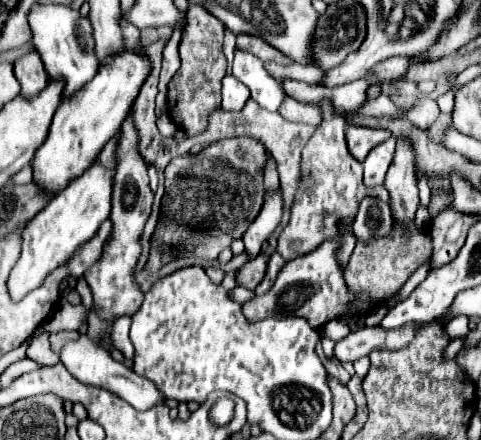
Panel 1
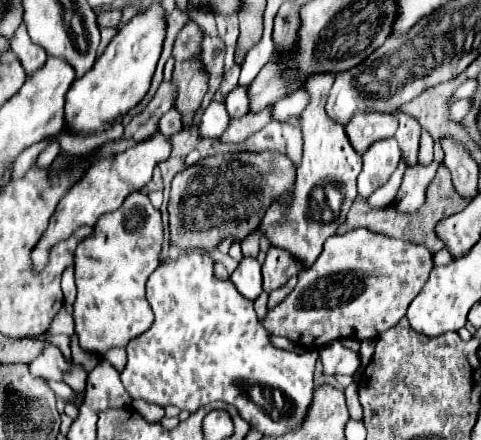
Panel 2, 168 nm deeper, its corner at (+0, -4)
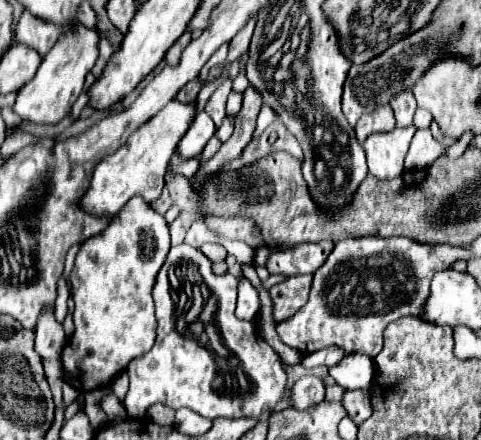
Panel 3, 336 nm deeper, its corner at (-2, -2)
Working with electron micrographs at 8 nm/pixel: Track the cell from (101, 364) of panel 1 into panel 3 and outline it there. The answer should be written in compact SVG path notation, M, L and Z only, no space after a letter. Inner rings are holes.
M55 308L43 310L35 326L35 334L37 334L35 350L41 354L41 358L59 358L67 339L63 327L55 320L53 312Z

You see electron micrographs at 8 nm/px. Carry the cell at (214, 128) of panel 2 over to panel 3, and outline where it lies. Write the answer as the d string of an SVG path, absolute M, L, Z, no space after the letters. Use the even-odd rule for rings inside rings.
M199 112L197 118L193 120L193 124L189 126L187 134L181 138L179 146L177 146L177 154L183 158L195 158L201 154L203 146L207 144L207 140L215 134L215 126L213 120L209 118L207 112Z

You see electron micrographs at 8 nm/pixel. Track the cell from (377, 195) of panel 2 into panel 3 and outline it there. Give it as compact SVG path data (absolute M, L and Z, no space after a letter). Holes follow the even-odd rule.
M417 130L411 140L411 148L407 152L407 158L405 158L405 170L421 170L431 160L445 154L445 150L447 150L447 146L439 144L431 136L429 130Z

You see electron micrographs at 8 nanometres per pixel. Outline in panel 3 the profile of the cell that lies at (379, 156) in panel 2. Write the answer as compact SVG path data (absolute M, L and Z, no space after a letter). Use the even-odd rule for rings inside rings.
M415 126L371 134L365 142L369 172L379 180L393 180L403 174L403 160L409 150Z

